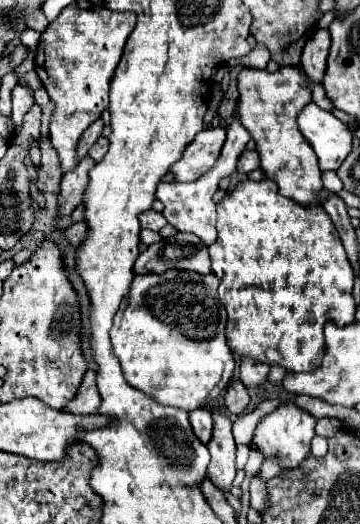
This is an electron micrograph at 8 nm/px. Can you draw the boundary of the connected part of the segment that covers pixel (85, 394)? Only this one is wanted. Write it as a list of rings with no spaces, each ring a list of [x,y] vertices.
[[[87,371],[73,401],[69,401],[69,405],[65,405],[61,411],[77,413],[77,415],[91,415],[99,409],[99,405],[101,405],[101,397],[95,385],[95,371]]]

